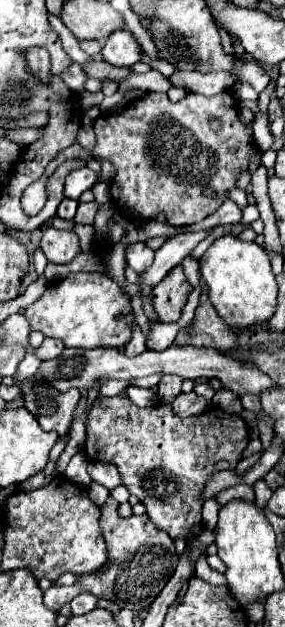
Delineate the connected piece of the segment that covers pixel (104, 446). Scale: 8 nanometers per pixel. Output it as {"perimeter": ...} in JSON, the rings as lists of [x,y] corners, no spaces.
{"perimeter":[[[114,396],[94,402],[88,416],[84,452],[90,460],[116,464],[122,474],[124,486],[146,506],[150,520],[176,540],[188,538],[192,526],[198,526],[202,522],[204,502],[200,502],[200,490],[204,490],[204,482],[212,474],[216,474],[216,470],[234,470],[242,460],[242,452],[246,450],[248,442],[250,438],[246,422],[240,416],[228,414],[220,408],[210,408],[200,416],[180,418],[172,412],[170,404],[158,404],[156,408],[138,408],[128,396]]]}

